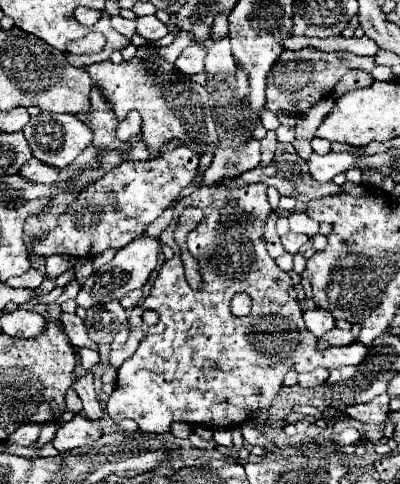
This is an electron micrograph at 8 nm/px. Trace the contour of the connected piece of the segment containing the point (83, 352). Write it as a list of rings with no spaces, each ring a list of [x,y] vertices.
[[[77,348],[79,354],[79,362],[83,368],[93,368],[99,362],[99,352],[91,350],[91,348]]]

